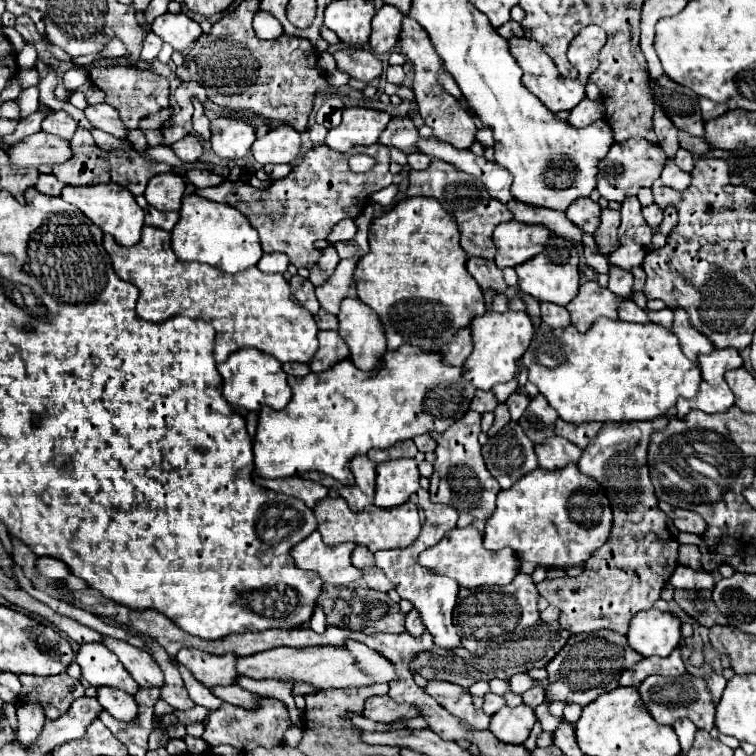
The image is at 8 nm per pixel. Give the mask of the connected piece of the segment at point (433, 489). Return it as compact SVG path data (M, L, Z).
M466 412L462 418L454 420L446 432L430 432L430 436L438 444L434 450L436 460L434 474L430 478L430 500L434 504L450 504L458 512L472 514L476 520L488 520L496 508L500 484L486 470L478 434L480 434L478 412Z

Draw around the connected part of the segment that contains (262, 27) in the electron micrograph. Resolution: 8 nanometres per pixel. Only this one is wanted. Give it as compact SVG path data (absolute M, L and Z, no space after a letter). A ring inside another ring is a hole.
M259 10L254 16L253 29L259 39L274 40L284 33L280 22L269 14Z

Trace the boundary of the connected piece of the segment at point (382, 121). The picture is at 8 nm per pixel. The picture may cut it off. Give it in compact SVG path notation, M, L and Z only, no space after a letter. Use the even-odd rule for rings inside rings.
M344 108L342 122L328 130L326 144L338 152L348 152L354 146L370 146L390 122L390 116L370 108Z

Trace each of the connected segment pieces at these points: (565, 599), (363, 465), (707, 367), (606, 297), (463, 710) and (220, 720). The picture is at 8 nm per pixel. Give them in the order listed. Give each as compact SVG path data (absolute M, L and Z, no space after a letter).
M660 416L650 422L604 424L594 444L582 452L582 460L578 462L580 472L596 480L610 500L614 514L612 532L606 544L586 560L580 576L544 580L536 584L538 594L560 610L558 624L570 634L584 634L602 628L626 634L630 616L654 606L678 566L680 544L668 532L666 514L658 508L646 468L650 436L652 432L664 430L666 424L668 416Z
M358 456L358 478L354 486L344 486L334 478L318 478L322 474L318 472L306 472L306 478L320 482L322 486L338 492L352 512L362 512L368 504L374 504L374 492L376 492L376 464L368 460L366 456Z
M714 350L712 354L698 356L698 364L702 370L702 382L698 396L694 400L678 400L676 404L676 418L682 420L690 410L706 406L710 412L726 412L734 406L734 394L730 392L724 374L728 370L740 368L742 358L734 350Z
M586 282L566 308L572 316L572 326L576 326L580 332L586 332L592 328L598 316L618 320L618 308L626 300L632 300L632 296L620 298L606 288L600 288L598 282Z
M428 680L426 684L426 692L440 704L444 706L450 714L458 716L462 722L470 724L476 730L486 730L490 724L490 716L484 714L482 710L478 710L472 704L472 696L468 694L466 688L452 684L452 682L444 682L444 680Z
M262 700L262 706L254 712L232 706L232 704L222 704L218 710L214 710L208 716L206 728L202 738L210 744L210 746L218 746L218 744L230 744L234 748L238 748L240 752L250 752L258 746L264 748L276 748L278 744L282 744L284 732L290 728L290 716L286 706L280 700Z

